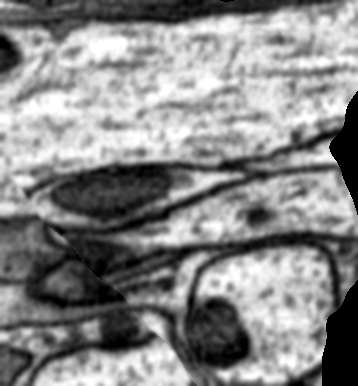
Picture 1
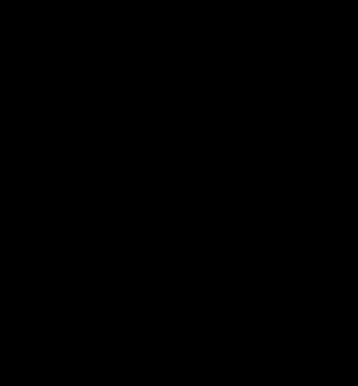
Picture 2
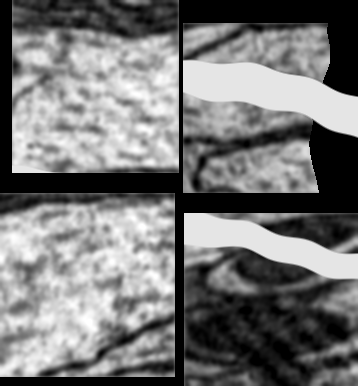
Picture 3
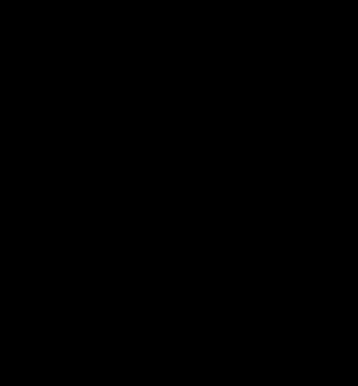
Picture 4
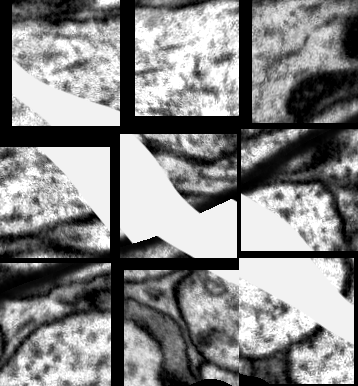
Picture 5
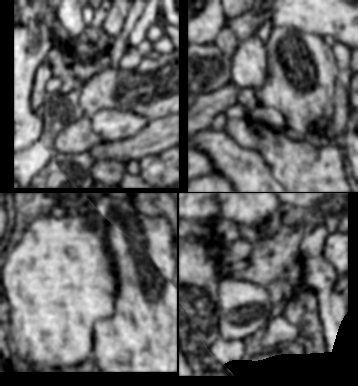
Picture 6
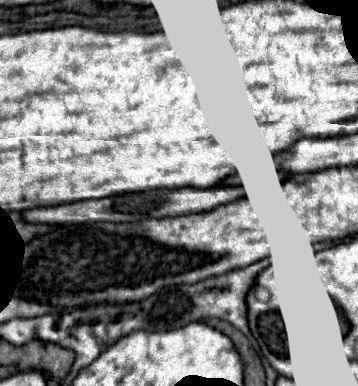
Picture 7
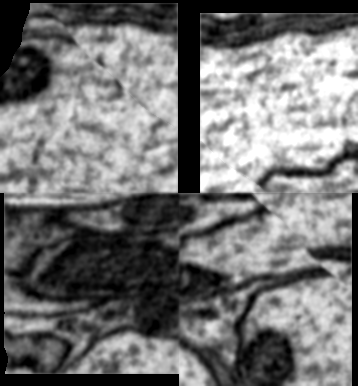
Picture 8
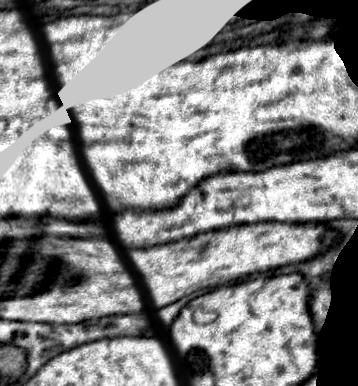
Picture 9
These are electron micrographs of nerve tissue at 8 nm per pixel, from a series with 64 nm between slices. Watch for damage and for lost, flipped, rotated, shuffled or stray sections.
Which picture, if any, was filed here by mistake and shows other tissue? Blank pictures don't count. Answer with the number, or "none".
6

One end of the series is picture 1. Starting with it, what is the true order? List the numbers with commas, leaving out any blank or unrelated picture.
1, 3, 8, 7, 9, 5

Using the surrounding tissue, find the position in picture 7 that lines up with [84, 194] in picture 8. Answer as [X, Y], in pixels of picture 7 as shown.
[73, 190]

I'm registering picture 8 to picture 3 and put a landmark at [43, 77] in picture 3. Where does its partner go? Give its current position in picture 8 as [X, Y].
[95, 101]

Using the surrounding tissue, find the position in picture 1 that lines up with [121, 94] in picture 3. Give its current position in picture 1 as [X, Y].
[110, 85]

